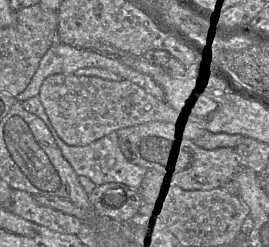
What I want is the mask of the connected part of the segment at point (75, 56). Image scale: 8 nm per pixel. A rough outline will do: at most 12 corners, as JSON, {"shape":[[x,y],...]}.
{"shape":[[54,43],[42,57],[19,102],[36,97],[44,80],[79,69],[106,69],[160,101],[163,88],[121,58]]}

